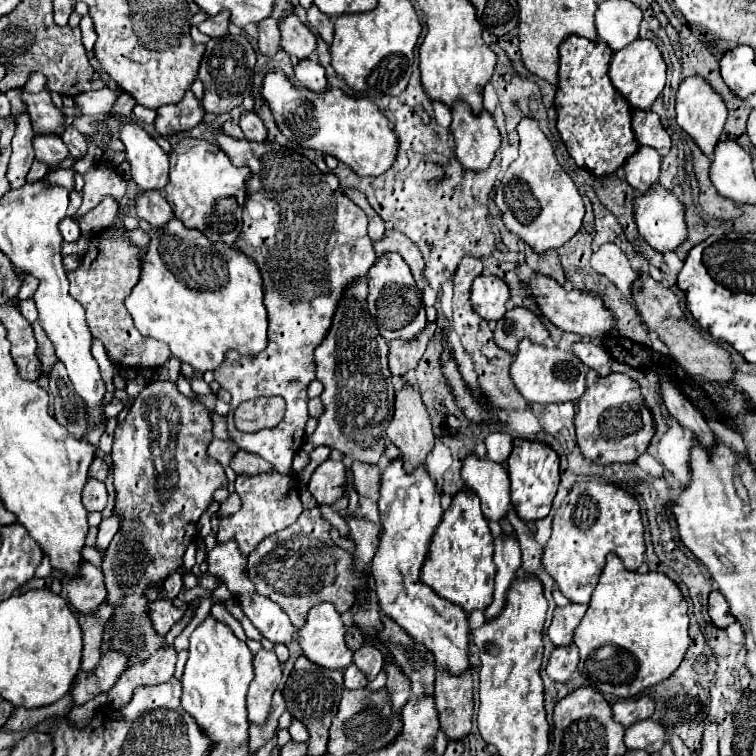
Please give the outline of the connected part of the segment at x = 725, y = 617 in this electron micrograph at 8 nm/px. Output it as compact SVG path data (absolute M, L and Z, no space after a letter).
M713 590L709 596L709 616L711 616L713 626L717 626L717 628L727 628L729 624L735 622L735 616L729 612L727 600L717 590Z

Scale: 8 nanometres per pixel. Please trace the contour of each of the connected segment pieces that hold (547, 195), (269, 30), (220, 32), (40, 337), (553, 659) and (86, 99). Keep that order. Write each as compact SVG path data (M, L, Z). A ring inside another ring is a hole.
M523 118L517 126L517 132L521 136L519 158L507 168L493 200L501 212L505 228L529 244L535 252L543 254L549 248L561 248L577 234L585 208L573 180L559 166L553 146L541 132L537 120Z
M271 16L267 20L263 20L263 24L257 24L259 30L259 50L265 56L275 56L279 50L279 28L277 28L277 20L273 20Z
M223 10L217 16L211 16L205 22L201 22L197 28L209 38L221 38L227 34L227 26L229 26L229 12Z
M33 322L33 330L35 330L35 340L37 340L37 356L43 364L43 374L47 374L51 370L51 366L57 362L55 348L53 348L51 340L47 338L47 334L43 332L43 328L37 322Z
M573 644L561 646L553 648L545 672L553 682L567 682L571 674L577 670L577 664L579 664L579 650Z
M103 88L97 92L83 92L75 98L75 104L83 110L83 114L87 116L103 116L109 114L117 96L121 94L121 90L113 90L113 88Z

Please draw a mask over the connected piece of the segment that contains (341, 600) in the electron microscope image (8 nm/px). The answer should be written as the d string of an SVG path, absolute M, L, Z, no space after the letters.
M319 508L305 510L293 526L265 538L251 552L249 576L255 590L277 602L297 628L305 624L307 612L319 602L335 604L341 614L351 610L357 602L363 574L351 572L351 554L339 548L329 532L331 524L323 518Z

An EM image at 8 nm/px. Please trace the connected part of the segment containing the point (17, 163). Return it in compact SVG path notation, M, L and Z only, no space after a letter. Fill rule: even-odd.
M19 114L17 116L17 130L13 136L13 154L11 154L11 162L9 162L9 170L7 170L7 180L11 190L13 188L21 188L23 184L27 184L27 172L31 168L33 162L33 140L35 132L31 128L31 118L29 114Z

